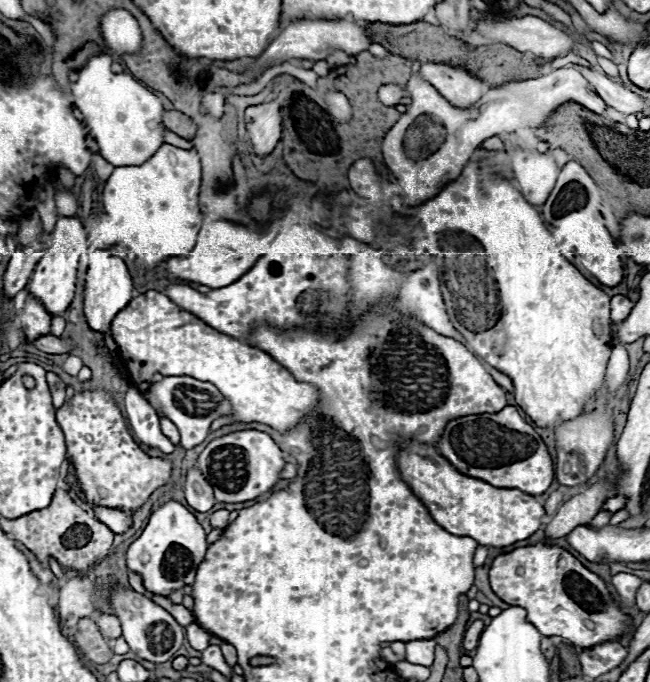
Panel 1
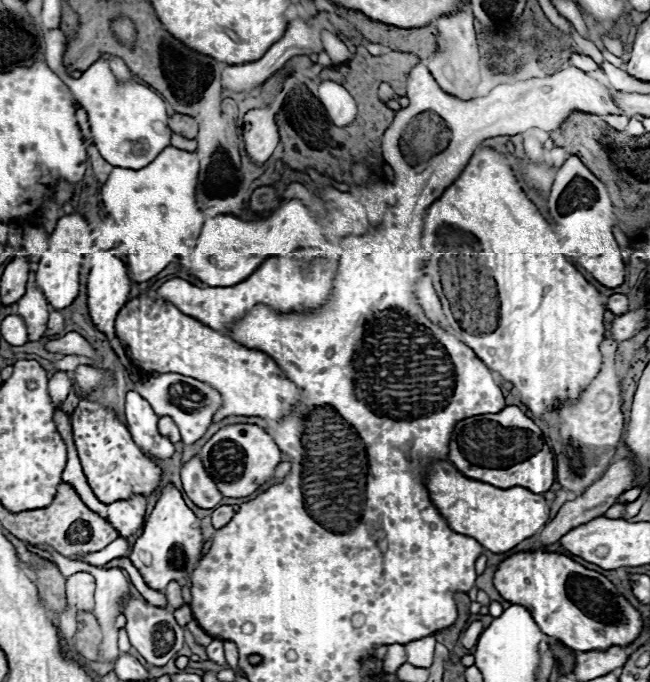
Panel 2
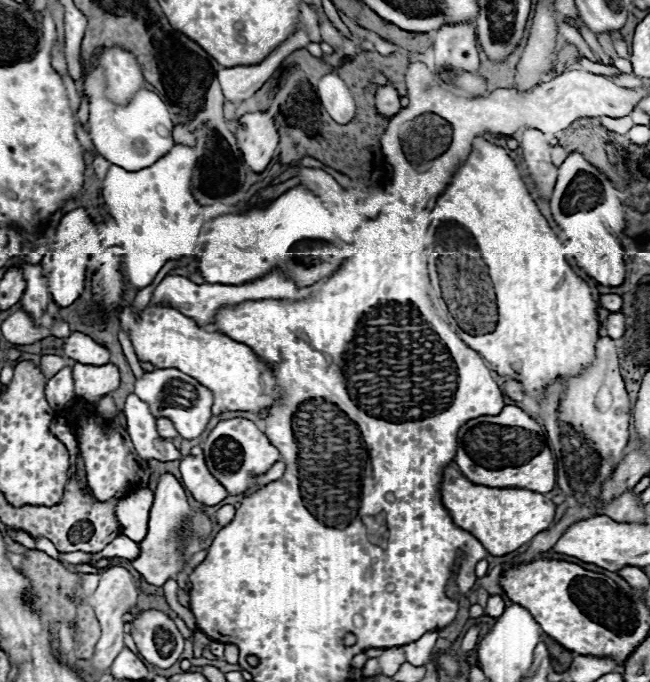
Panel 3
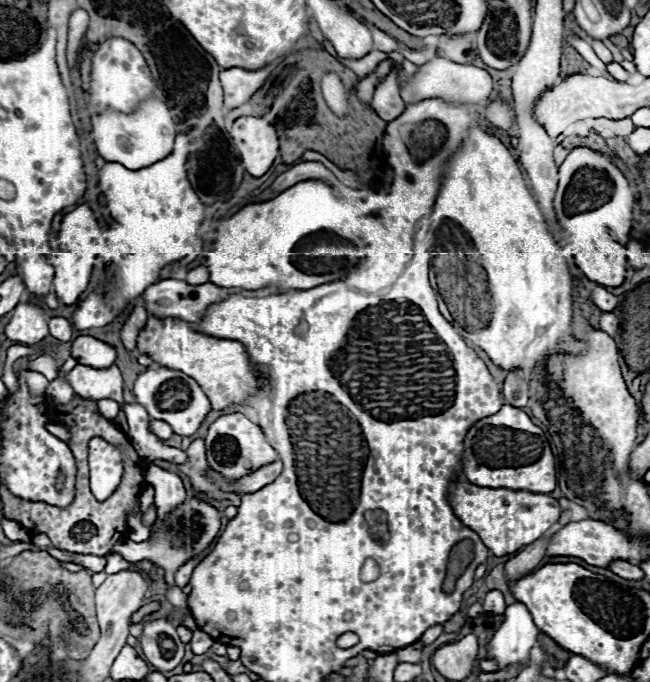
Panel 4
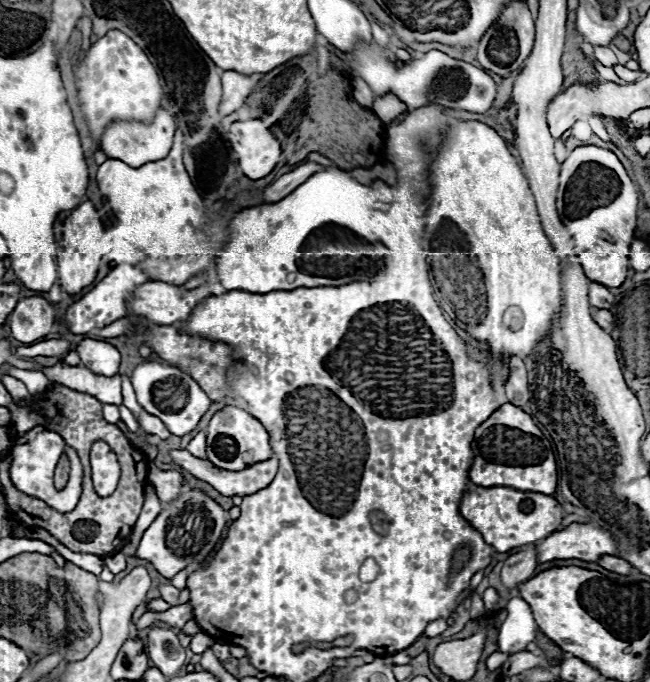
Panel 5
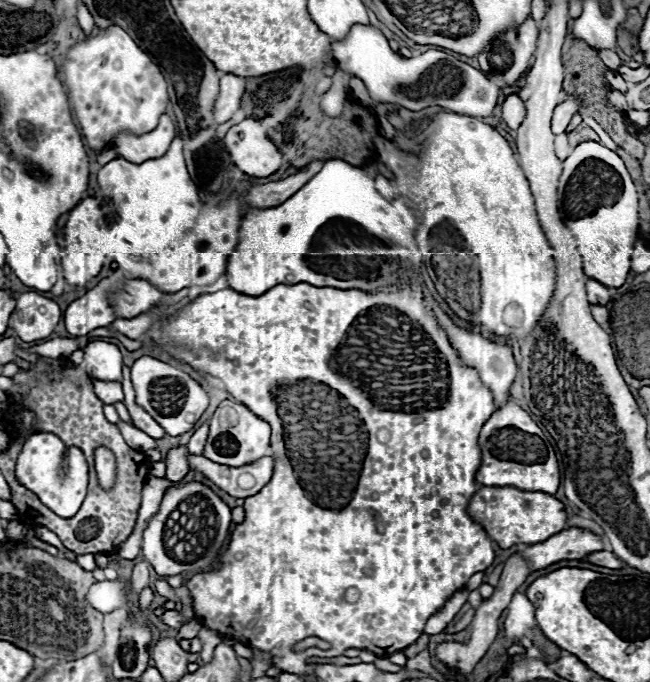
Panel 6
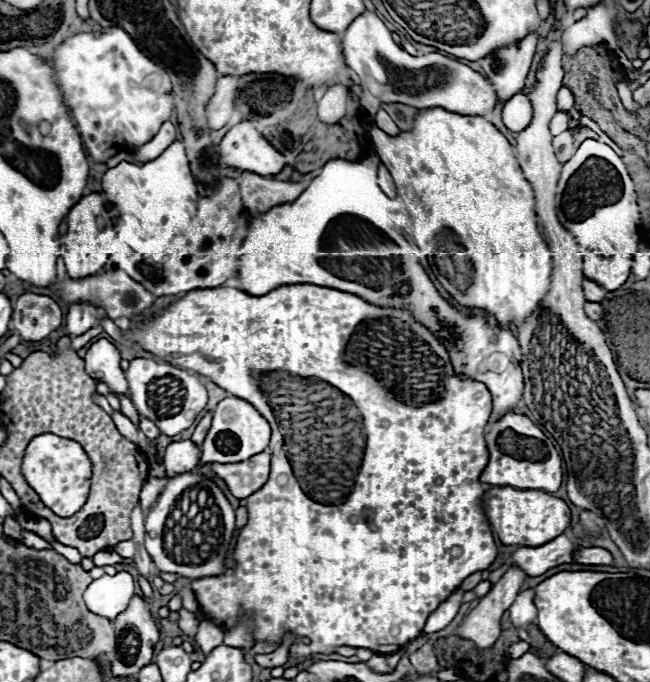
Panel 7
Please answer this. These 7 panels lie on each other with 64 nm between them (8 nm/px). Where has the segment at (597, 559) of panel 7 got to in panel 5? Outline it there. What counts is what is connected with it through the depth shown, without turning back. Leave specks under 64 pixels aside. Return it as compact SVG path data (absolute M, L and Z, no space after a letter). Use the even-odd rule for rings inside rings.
M610 554L600 556L600 558L598 558L598 564L600 564L602 568L612 570L612 572L618 572L618 574L630 574L630 572L632 572L632 566L630 566L626 560L622 560L622 558L618 558L618 556L610 556Z

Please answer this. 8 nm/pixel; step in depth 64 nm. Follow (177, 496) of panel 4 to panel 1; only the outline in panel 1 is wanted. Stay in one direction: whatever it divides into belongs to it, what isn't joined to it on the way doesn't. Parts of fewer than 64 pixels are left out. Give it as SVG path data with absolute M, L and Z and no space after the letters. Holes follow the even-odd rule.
M168 500L160 504L158 510L152 512L144 532L126 552L126 564L130 570L142 576L142 582L148 592L168 596L176 588L184 588L192 584L198 564L204 560L208 542L202 526L196 516L176 500Z

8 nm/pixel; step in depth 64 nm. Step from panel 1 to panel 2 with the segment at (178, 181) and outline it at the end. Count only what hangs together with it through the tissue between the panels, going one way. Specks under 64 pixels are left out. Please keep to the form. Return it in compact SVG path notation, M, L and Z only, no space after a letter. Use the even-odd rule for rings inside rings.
M168 146L160 156L140 170L114 168L102 186L102 202L114 222L122 228L124 248L128 250L128 268L134 282L148 282L178 256L196 248L202 230L202 214L196 206L196 152Z

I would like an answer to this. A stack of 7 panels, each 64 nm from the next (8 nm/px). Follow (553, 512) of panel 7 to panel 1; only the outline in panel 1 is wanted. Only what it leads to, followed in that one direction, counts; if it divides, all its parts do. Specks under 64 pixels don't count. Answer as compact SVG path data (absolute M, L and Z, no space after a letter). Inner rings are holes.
M408 442L398 454L398 468L402 478L428 506L434 520L452 534L470 536L482 546L508 548L518 540L530 538L540 526L546 510L542 502L518 488L494 488L482 480L472 480L460 474L444 456L432 446Z

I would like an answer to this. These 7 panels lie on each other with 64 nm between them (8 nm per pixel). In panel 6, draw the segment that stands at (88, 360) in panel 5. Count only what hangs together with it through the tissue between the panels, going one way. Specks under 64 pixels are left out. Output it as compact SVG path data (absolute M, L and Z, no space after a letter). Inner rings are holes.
M96 340L84 348L84 366L90 378L122 384L122 354L118 346Z

